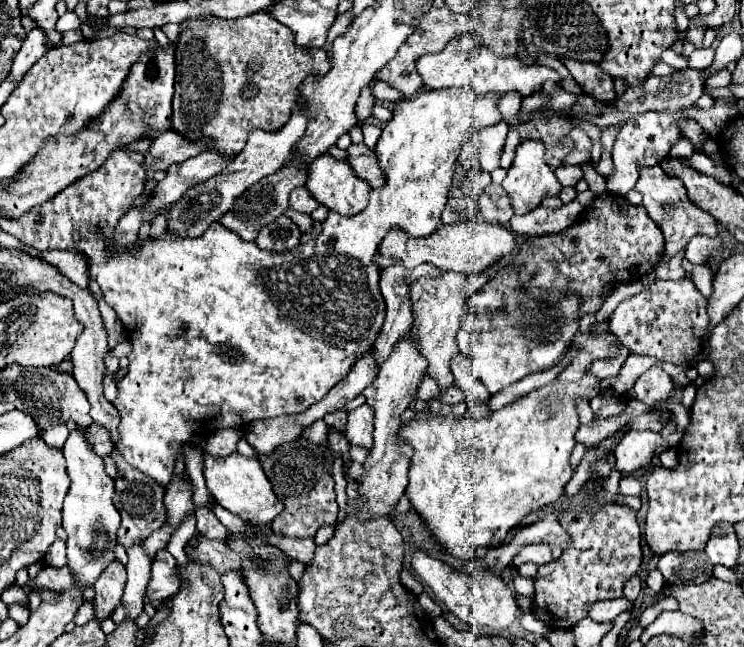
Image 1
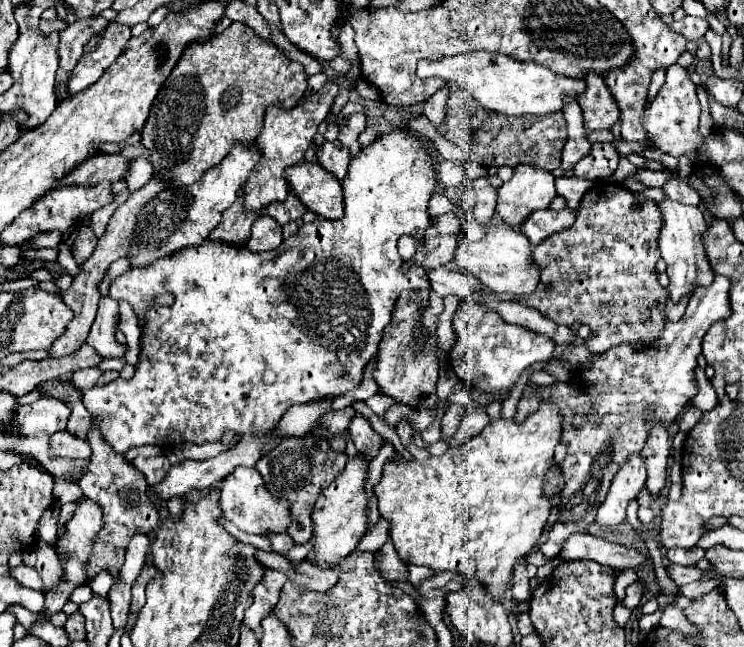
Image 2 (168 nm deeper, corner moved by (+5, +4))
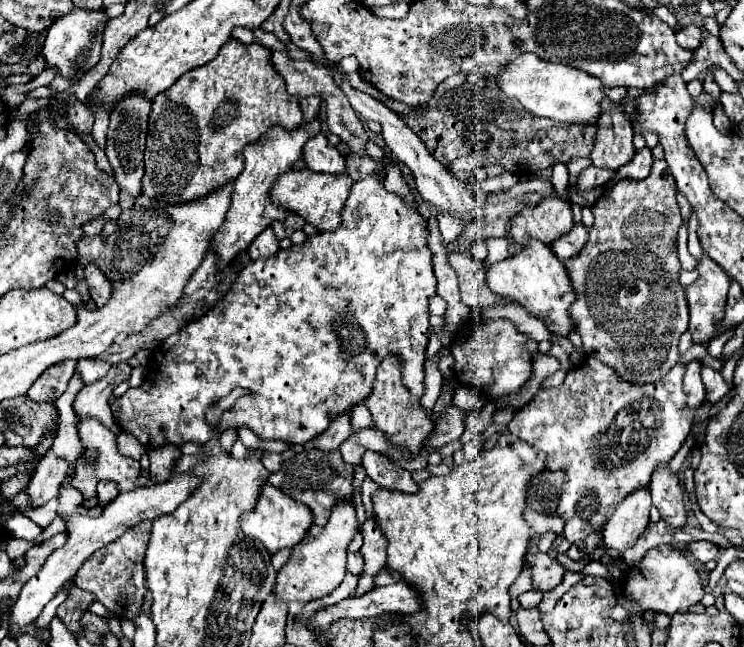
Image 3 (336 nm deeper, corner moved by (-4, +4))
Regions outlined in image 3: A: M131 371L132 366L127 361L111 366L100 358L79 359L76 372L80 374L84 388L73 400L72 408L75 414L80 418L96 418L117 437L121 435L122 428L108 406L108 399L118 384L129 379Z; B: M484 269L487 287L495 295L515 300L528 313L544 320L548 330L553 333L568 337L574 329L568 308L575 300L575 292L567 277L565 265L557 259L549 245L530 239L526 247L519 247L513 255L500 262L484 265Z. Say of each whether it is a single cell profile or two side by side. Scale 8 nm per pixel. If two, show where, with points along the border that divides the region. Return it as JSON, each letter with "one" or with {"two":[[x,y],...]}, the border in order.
{"A":{"two":[[112,366],[103,377],[84,385]]},"B":"one"}

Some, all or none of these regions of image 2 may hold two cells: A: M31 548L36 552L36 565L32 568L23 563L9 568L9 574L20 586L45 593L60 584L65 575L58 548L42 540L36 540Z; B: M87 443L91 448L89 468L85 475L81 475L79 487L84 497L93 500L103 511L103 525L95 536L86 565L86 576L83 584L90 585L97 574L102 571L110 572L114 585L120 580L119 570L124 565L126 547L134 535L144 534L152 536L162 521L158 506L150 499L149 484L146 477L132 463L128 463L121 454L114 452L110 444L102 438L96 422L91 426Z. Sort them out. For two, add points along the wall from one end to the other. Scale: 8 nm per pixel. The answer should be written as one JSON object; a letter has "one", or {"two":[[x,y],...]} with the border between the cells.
{"A":{"two":[[33,568],[41,578],[41,590]]},"B":"one"}

